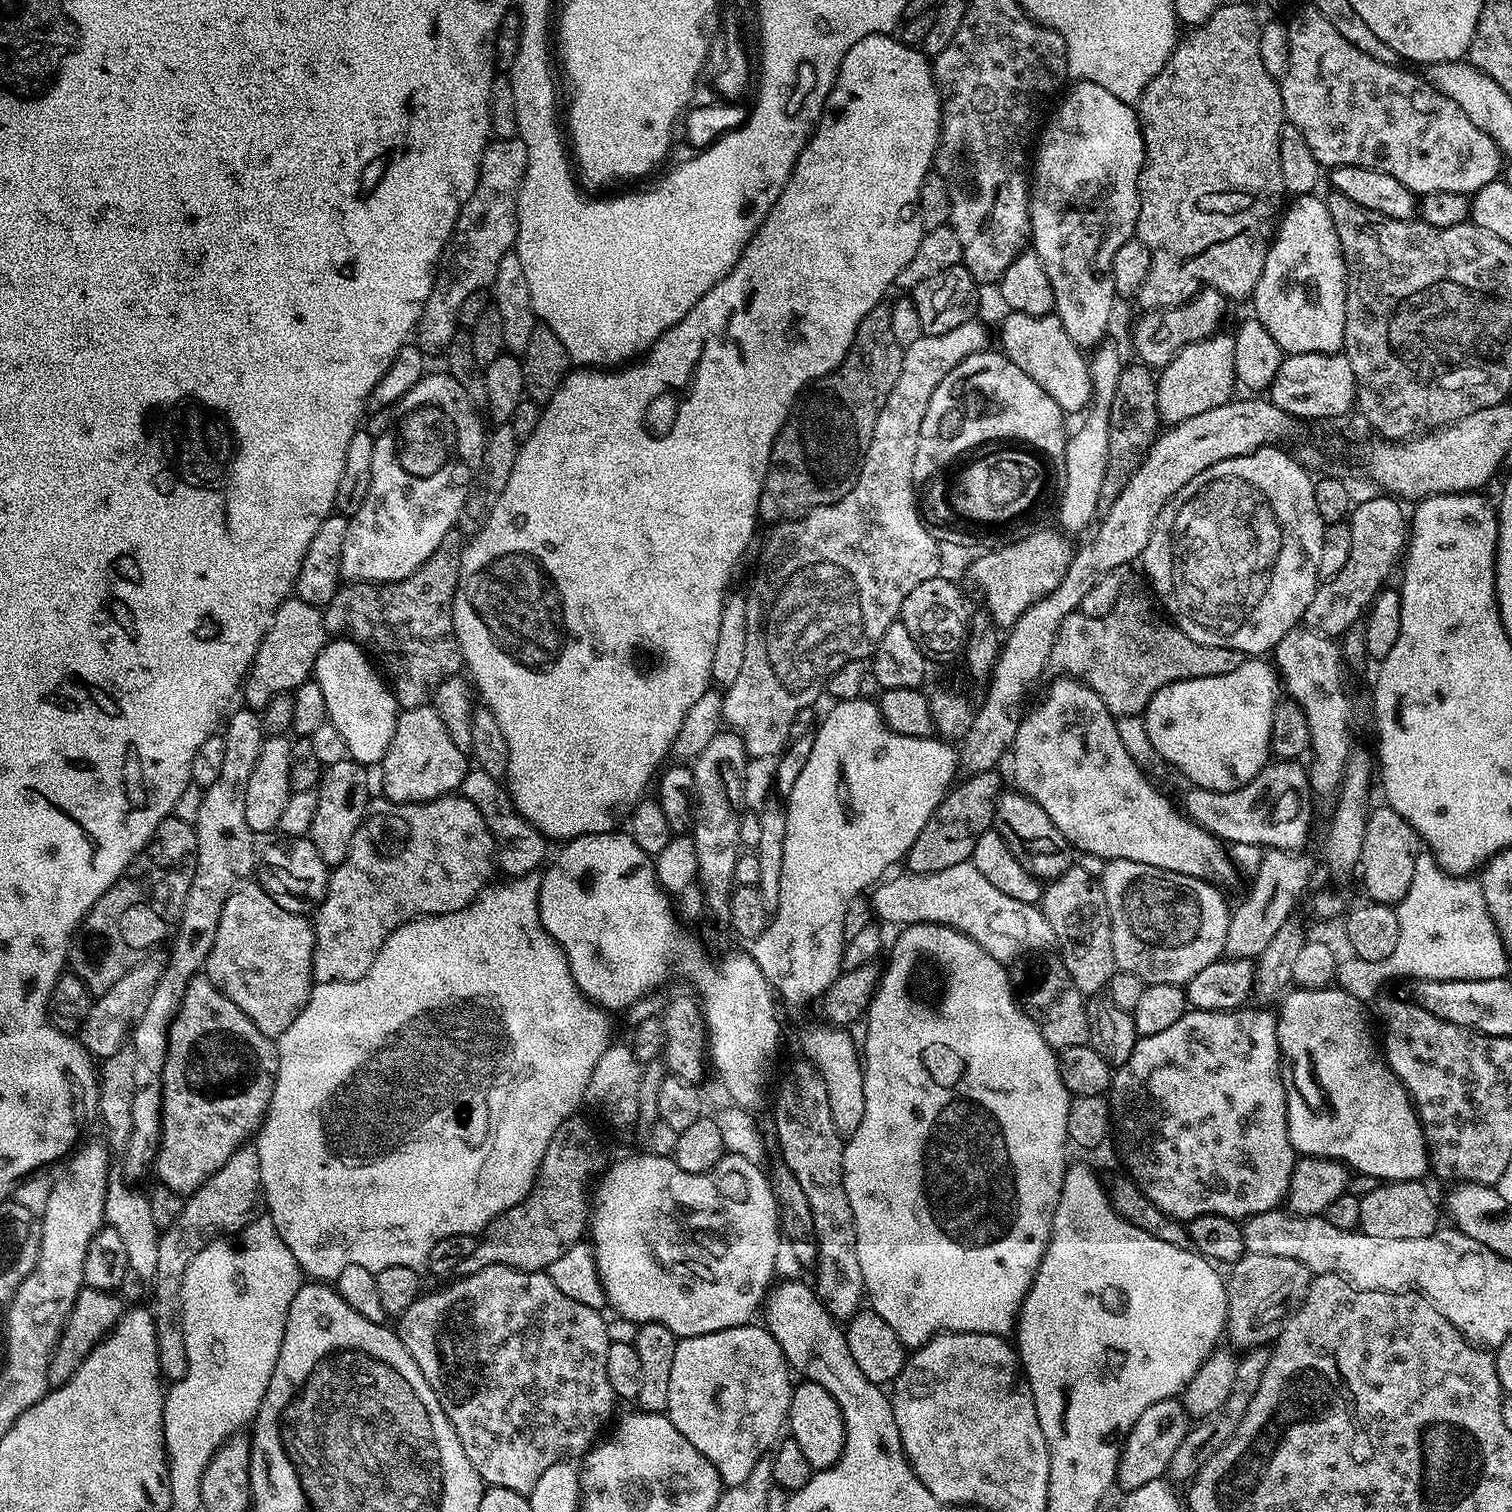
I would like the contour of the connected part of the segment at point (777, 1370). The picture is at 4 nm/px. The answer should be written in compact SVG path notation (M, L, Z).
M749 1322L726 1330L718 1330L714 1334L698 1334L677 1339L674 1350L674 1367L670 1369L670 1398L666 1415L672 1421L673 1426L688 1439L690 1446L694 1446L694 1450L702 1453L715 1466L720 1475L721 1485L724 1486L746 1482L746 1478L750 1478L750 1470L754 1470L758 1461L765 1459L766 1453L777 1443L778 1437L781 1435L781 1433L779 1434L780 1427L783 1429L788 1423L788 1407L792 1401L794 1376L789 1369L788 1359L782 1354L782 1346L778 1346L778 1342L769 1334L767 1327L757 1324Z

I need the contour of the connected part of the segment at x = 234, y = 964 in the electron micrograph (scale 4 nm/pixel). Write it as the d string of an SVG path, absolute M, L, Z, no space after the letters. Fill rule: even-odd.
M244 882L222 906L206 975L262 1034L278 1038L298 1018L312 993L315 945L316 930L307 915L282 910L259 883Z

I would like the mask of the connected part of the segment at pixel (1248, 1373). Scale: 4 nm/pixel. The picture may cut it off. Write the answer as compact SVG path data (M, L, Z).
M1268 1346L1250 1348L1237 1359L1234 1387L1230 1390L1226 1402L1222 1402L1222 1406L1216 1412L1197 1419L1189 1427L1186 1438L1182 1438L1182 1446L1178 1446L1178 1450L1174 1450L1174 1458L1170 1458L1170 1466L1167 1471L1167 1475L1173 1481L1191 1481L1192 1477L1198 1474L1198 1470L1202 1470L1202 1466L1206 1466L1209 1458L1218 1450L1222 1450L1226 1446L1226 1442L1230 1442L1230 1438L1238 1430L1238 1426L1250 1406L1250 1402L1254 1399L1254 1393L1258 1391L1258 1382L1262 1382L1262 1374L1266 1371L1266 1365L1270 1363L1271 1353L1271 1347Z

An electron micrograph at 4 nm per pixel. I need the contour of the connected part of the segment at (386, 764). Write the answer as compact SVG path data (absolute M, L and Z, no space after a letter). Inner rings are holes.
M431 703L405 708L397 715L394 738L390 738L390 746L378 768L384 783L383 795L399 804L421 804L455 793L469 770L469 757L454 746Z

